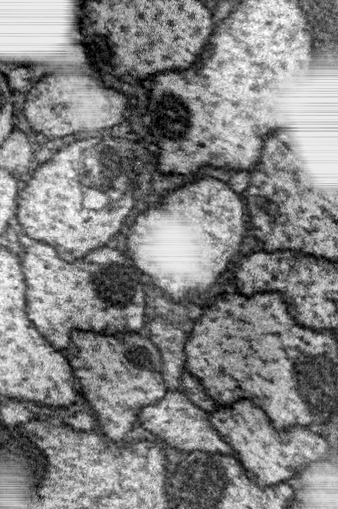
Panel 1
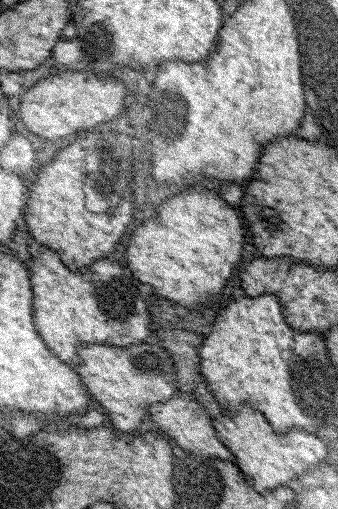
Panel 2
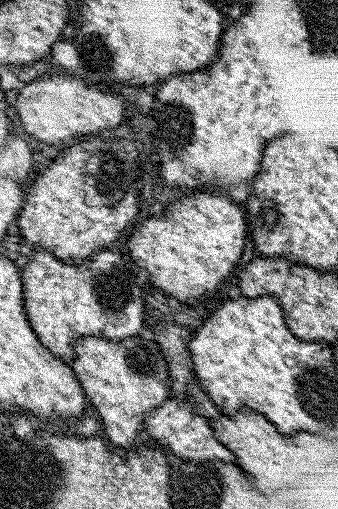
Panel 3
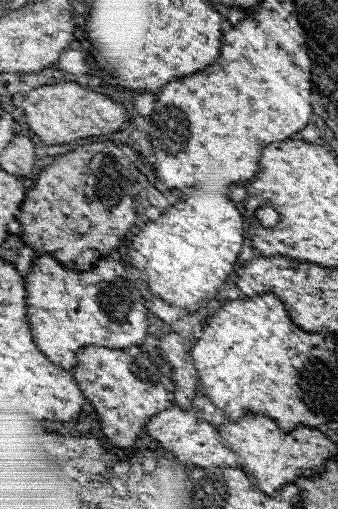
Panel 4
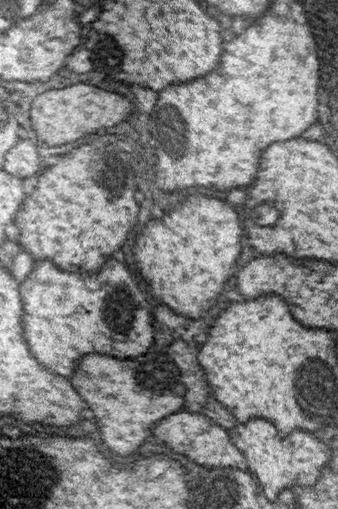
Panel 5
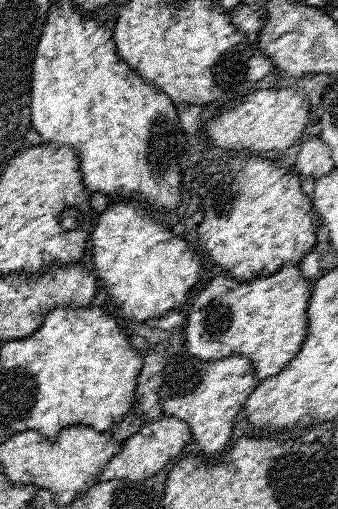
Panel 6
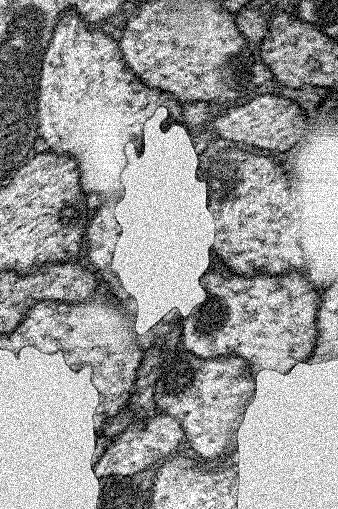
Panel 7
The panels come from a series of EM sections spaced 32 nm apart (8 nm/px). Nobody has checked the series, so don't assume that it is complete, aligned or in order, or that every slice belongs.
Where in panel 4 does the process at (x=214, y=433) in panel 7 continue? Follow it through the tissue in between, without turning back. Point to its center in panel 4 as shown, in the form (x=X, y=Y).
(x=127, y=387)

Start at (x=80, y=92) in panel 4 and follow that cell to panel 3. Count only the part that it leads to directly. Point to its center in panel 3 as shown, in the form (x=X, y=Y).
(x=53, y=110)

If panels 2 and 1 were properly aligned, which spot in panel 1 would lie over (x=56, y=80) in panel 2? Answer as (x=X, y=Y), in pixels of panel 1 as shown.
(x=62, y=80)

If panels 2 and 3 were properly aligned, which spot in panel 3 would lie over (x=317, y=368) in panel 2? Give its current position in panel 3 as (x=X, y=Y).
(x=325, y=375)

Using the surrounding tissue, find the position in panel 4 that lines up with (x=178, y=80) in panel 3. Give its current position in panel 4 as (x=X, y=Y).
(x=178, y=80)

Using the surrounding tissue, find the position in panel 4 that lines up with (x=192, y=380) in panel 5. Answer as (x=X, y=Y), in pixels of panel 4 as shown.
(x=185, y=378)

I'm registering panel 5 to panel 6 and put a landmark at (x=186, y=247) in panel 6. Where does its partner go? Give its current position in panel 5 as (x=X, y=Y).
(x=150, y=233)

